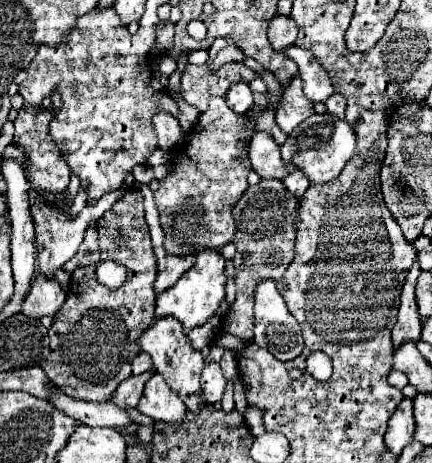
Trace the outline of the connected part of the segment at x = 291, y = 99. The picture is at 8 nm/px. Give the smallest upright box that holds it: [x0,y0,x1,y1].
[276,77,314,135]

